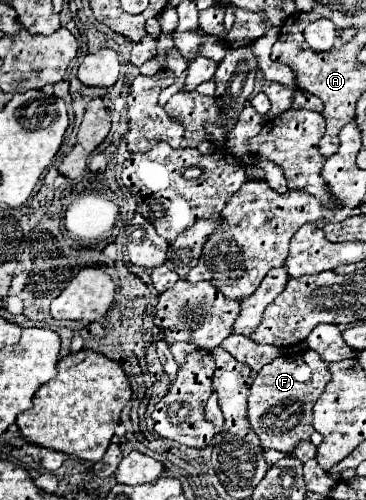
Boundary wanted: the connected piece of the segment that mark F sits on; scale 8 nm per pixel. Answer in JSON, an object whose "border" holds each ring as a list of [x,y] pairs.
{"border":[[[311,350],[295,356],[279,356],[263,366],[249,392],[249,424],[261,440],[263,448],[273,448],[283,454],[291,452],[299,440],[309,440],[313,428],[313,404],[323,394],[331,380],[329,366]]]}

